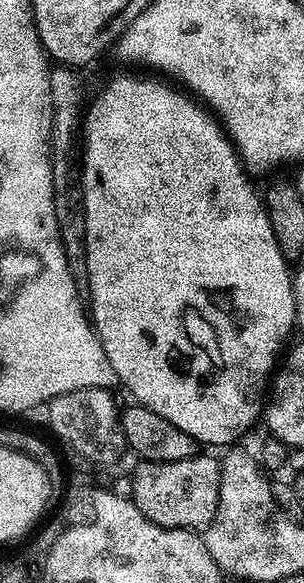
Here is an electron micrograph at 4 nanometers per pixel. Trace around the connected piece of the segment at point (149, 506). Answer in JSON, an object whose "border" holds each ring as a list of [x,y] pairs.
{"border":[[[195,454],[184,461],[150,461],[138,463],[136,474],[131,475],[132,503],[142,510],[150,522],[163,528],[203,530],[210,526],[218,510],[220,497],[221,461],[212,456]]]}

